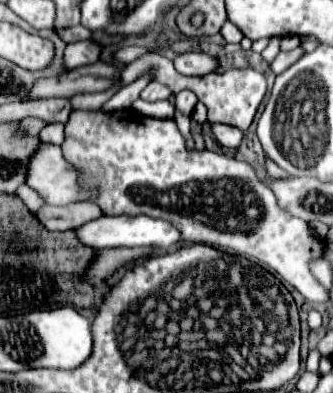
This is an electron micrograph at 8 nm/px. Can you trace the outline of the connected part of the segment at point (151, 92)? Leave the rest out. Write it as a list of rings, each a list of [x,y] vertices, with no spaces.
[[[152,81],[152,83],[148,83],[148,87],[140,93],[140,99],[144,99],[144,101],[158,101],[158,99],[168,99],[170,95],[172,95],[172,91],[170,91],[164,83]]]

